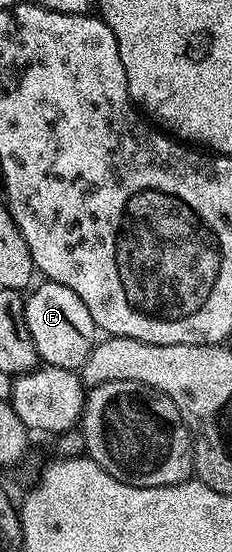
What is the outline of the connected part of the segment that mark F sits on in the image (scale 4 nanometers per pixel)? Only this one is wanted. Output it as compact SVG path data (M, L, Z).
M53 280L38 284L27 293L24 301L24 317L36 355L44 364L78 370L98 339L94 318L90 318L90 310L86 310L82 298L78 298L74 290Z

